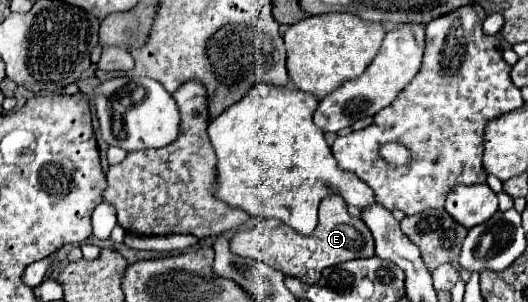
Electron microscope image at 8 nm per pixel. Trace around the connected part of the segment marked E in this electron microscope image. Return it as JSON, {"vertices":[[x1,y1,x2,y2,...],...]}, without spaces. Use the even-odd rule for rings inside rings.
{"vertices":[[329,196,321,202,319,206,319,224,315,232,301,236,295,232,291,226,271,218,271,220,261,220,253,228,241,230,231,238,231,250,237,256,247,256,261,260,275,270,281,270,285,276,295,276,301,282,315,284,321,276,321,270,327,266,335,266,345,260,353,258,369,258,375,254,373,248,373,236,369,228,365,226,363,220,359,218,349,218,347,204,341,196]]}

